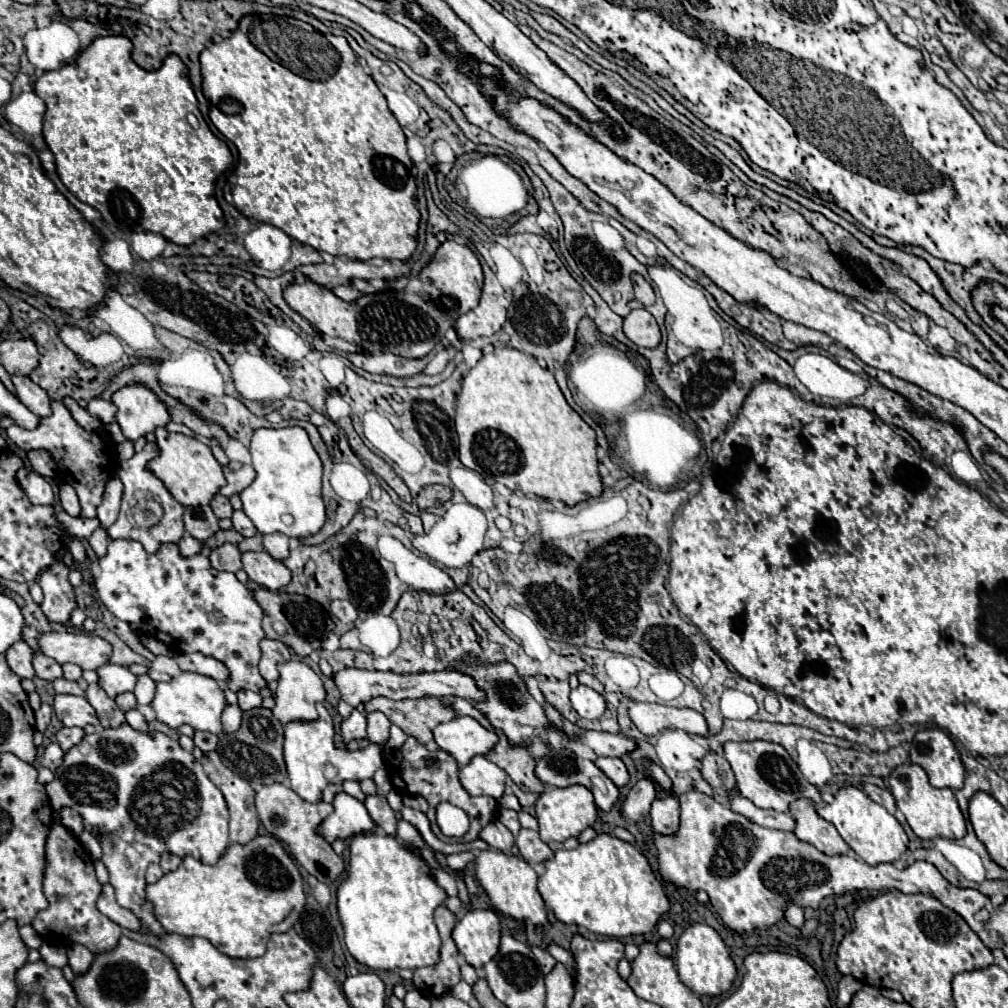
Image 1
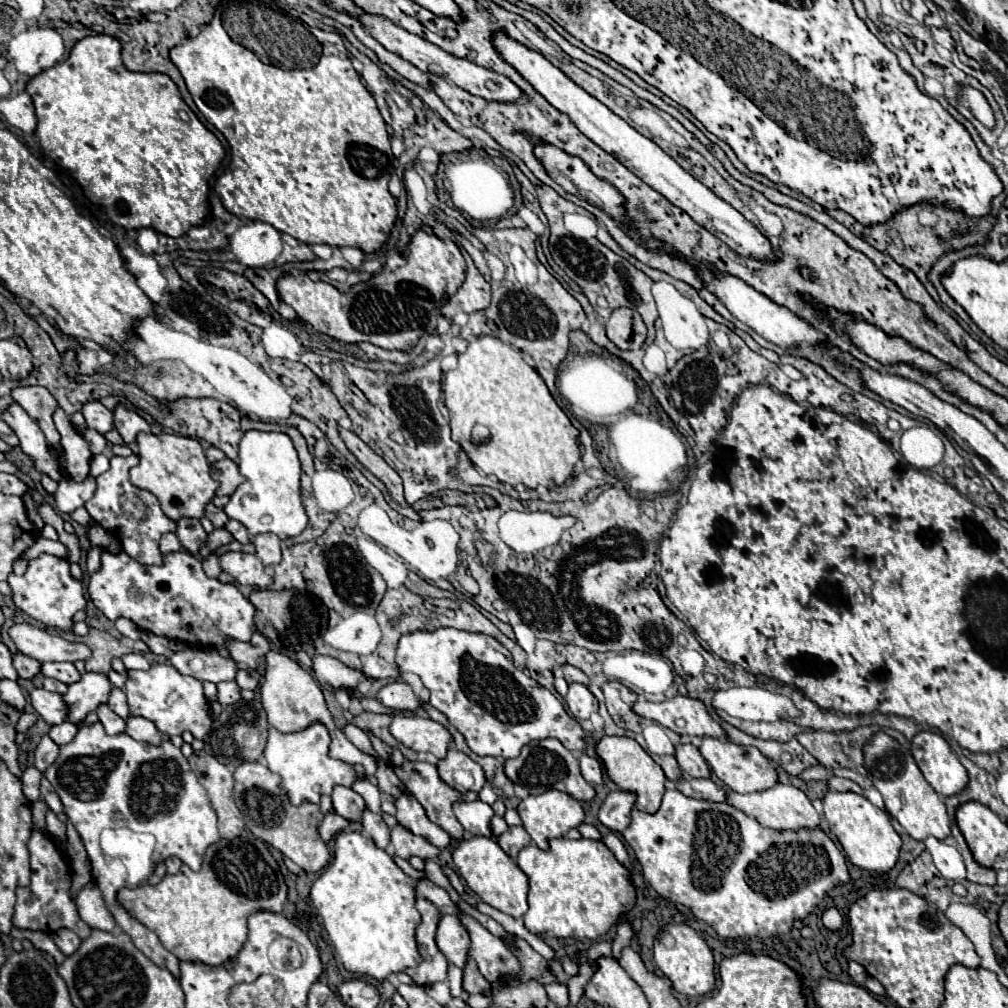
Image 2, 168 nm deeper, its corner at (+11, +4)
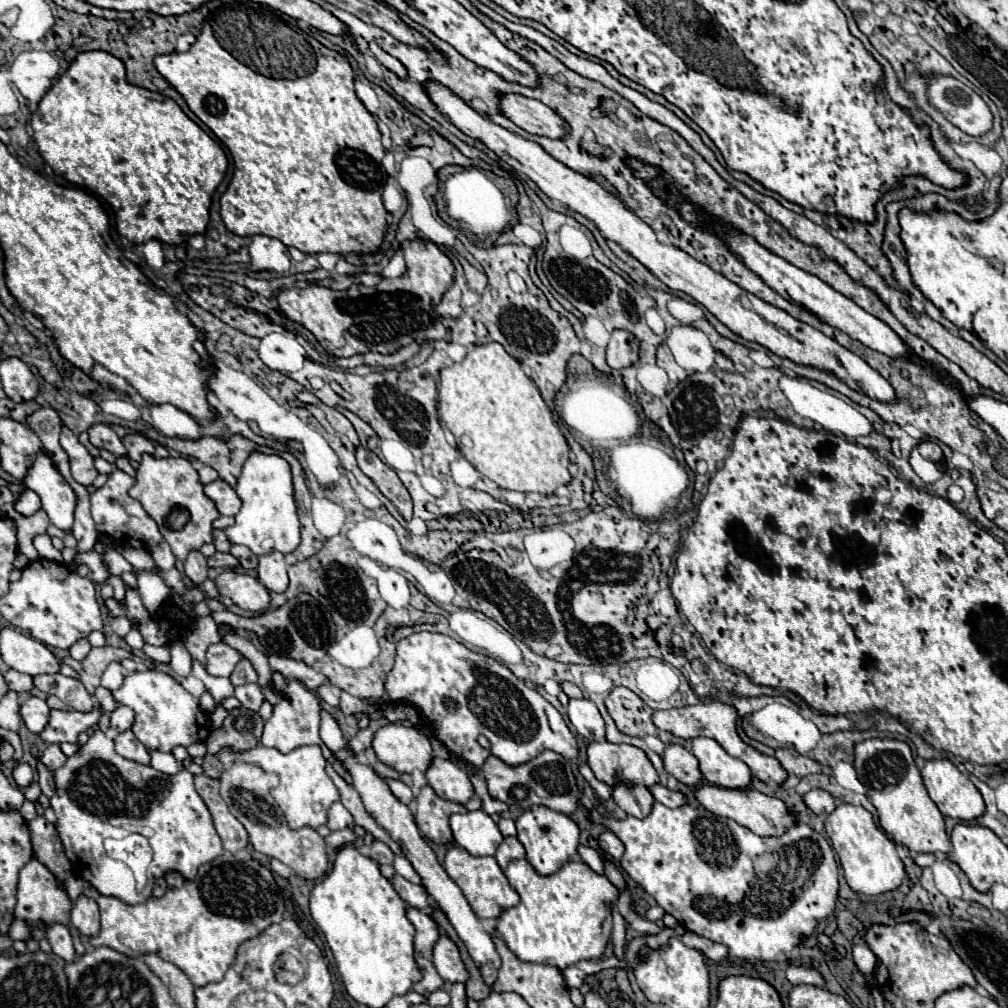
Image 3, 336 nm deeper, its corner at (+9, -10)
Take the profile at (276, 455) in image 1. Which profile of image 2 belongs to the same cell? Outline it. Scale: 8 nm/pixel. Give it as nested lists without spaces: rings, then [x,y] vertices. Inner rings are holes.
[[[249,431],[239,443],[239,471],[245,481],[229,497],[225,513],[243,523],[249,533],[275,533],[279,539],[295,537],[307,527],[307,513],[301,501],[301,461],[287,433]]]

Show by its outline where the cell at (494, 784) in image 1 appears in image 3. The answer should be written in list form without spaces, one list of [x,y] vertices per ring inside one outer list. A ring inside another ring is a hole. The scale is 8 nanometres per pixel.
[[[435,757],[429,765],[429,769],[425,771],[425,777],[441,799],[467,803],[475,795],[469,775],[461,767],[451,763],[449,759]]]

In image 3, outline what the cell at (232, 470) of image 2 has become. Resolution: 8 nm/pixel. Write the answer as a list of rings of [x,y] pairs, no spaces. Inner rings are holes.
[[[217,479],[209,485],[205,485],[205,495],[215,503],[217,511],[221,515],[229,515],[229,517],[235,517],[241,509],[241,499],[237,497],[235,489],[229,487],[227,483],[223,483],[223,479]]]

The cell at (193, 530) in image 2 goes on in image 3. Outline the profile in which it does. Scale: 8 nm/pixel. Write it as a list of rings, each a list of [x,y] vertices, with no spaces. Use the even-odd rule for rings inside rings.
[[[191,551],[185,559],[185,575],[191,579],[191,583],[201,585],[207,579],[207,559],[199,551]]]

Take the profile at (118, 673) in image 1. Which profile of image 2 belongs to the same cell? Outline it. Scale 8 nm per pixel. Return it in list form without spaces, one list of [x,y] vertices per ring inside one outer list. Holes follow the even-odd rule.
[[[83,673],[79,681],[69,685],[69,691],[63,695],[69,713],[67,721],[79,723],[89,711],[95,711],[97,705],[107,703],[111,693],[111,681],[103,673]]]

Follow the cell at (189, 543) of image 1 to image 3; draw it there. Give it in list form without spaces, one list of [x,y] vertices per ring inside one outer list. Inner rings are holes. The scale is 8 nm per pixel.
[[[161,541],[159,545],[151,547],[151,555],[153,555],[155,563],[157,563],[161,569],[173,569],[173,567],[175,567],[175,557],[173,557],[171,547],[167,545],[167,541]]]

